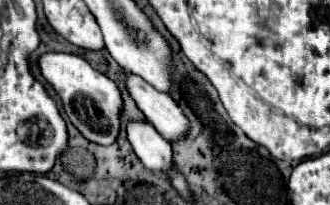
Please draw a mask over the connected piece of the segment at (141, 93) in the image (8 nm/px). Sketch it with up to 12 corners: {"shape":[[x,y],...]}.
{"shape":[[129,72],[125,86],[145,120],[165,140],[187,132],[171,96]]}

